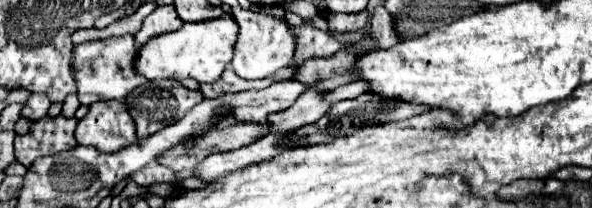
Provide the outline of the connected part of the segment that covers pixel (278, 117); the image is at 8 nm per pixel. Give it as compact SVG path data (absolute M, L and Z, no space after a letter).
M311 87L289 109L267 115L267 123L269 123L267 133L285 133L285 131L293 131L303 125L315 123L331 107L323 97L325 93L319 93L317 89Z

